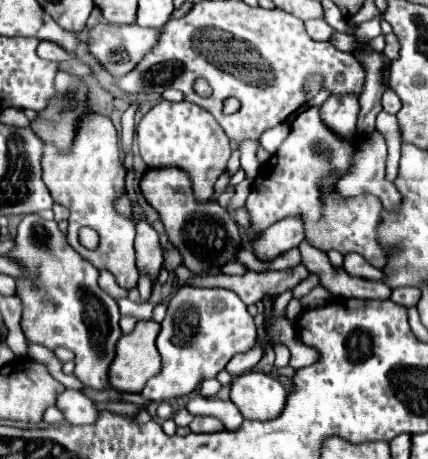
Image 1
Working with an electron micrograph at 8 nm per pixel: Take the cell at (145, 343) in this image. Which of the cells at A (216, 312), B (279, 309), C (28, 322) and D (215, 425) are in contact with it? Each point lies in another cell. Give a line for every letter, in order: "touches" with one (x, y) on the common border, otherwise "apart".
A: touches (160, 357)
B: apart
C: touches (113, 360)
D: apart

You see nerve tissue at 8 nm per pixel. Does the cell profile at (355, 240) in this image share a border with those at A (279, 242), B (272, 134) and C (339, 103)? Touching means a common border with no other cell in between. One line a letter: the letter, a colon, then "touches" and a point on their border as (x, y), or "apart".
A: touches (280, 220)
B: touches (283, 141)
C: touches (334, 132)

